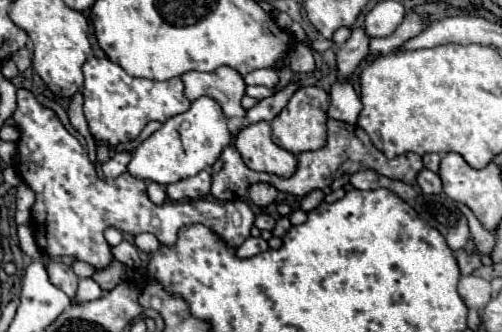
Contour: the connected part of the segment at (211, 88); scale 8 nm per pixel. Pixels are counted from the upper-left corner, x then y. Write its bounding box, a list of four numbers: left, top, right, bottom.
[181,67,245,117]

